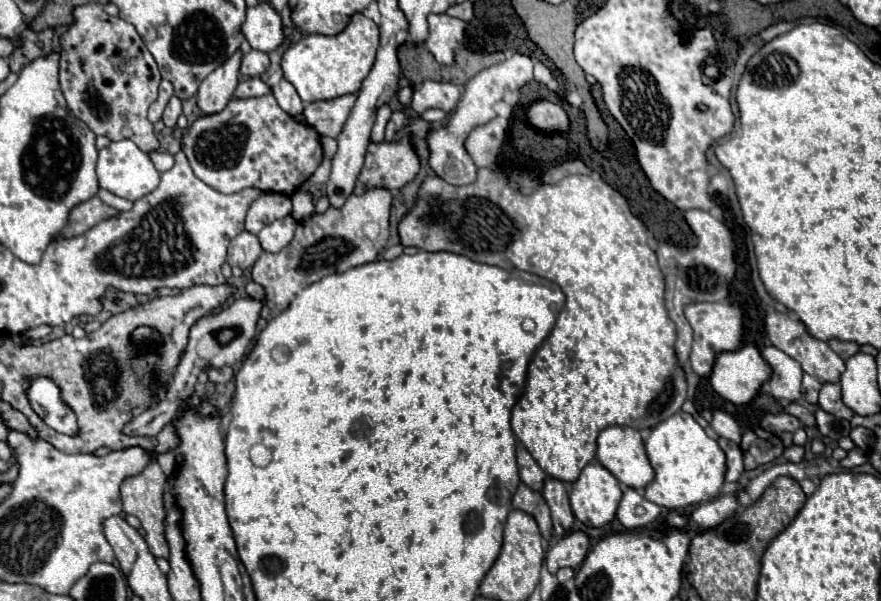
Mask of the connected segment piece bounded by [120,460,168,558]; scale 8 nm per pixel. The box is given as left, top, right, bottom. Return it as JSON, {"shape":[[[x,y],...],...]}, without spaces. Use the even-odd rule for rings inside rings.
{"shape":[[[152,460],[142,472],[142,476],[132,476],[124,480],[124,484],[120,486],[120,492],[122,492],[124,512],[134,514],[142,522],[142,528],[146,530],[146,544],[150,546],[150,552],[154,556],[168,558],[168,544],[164,540],[164,502],[162,502],[164,488],[166,488],[166,474],[160,470],[158,462]]]}

